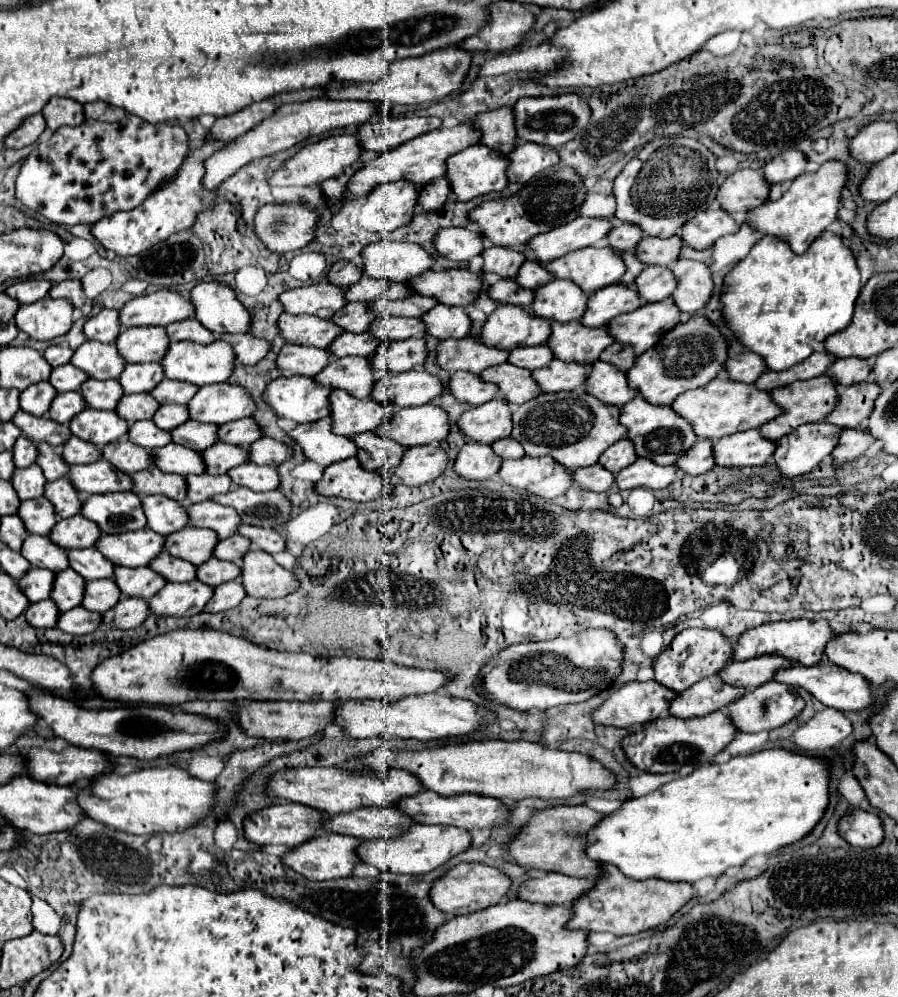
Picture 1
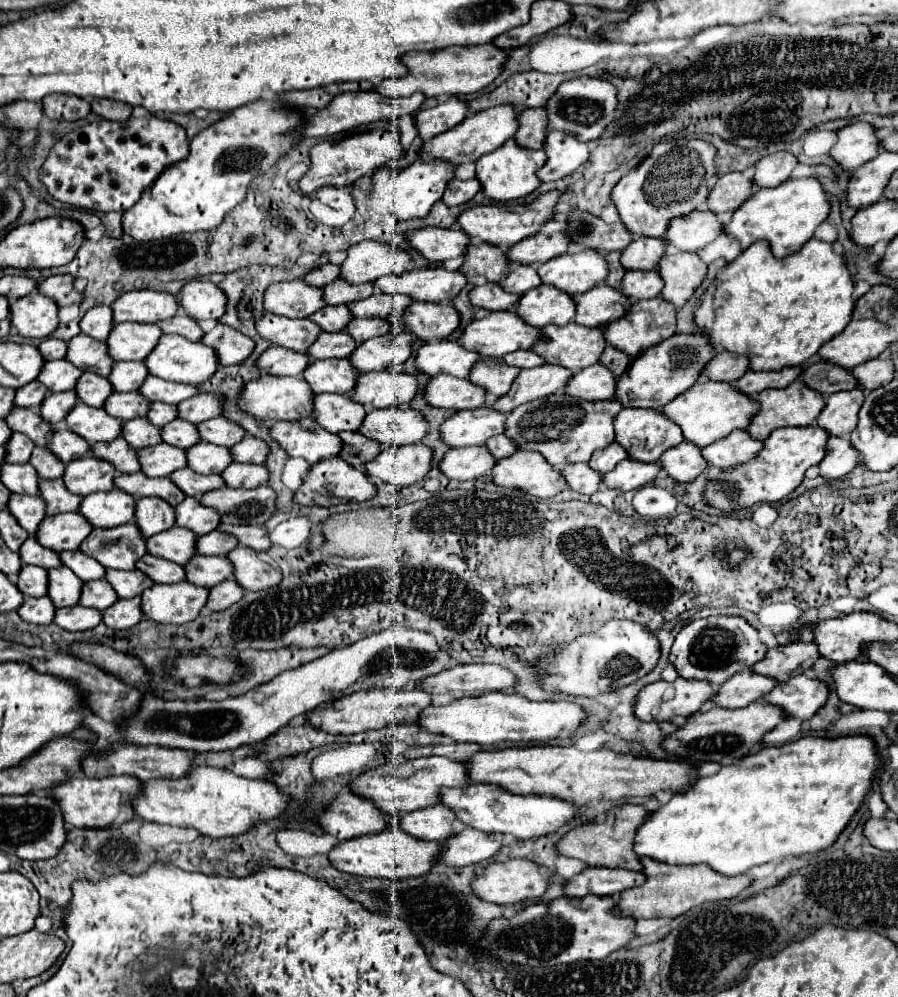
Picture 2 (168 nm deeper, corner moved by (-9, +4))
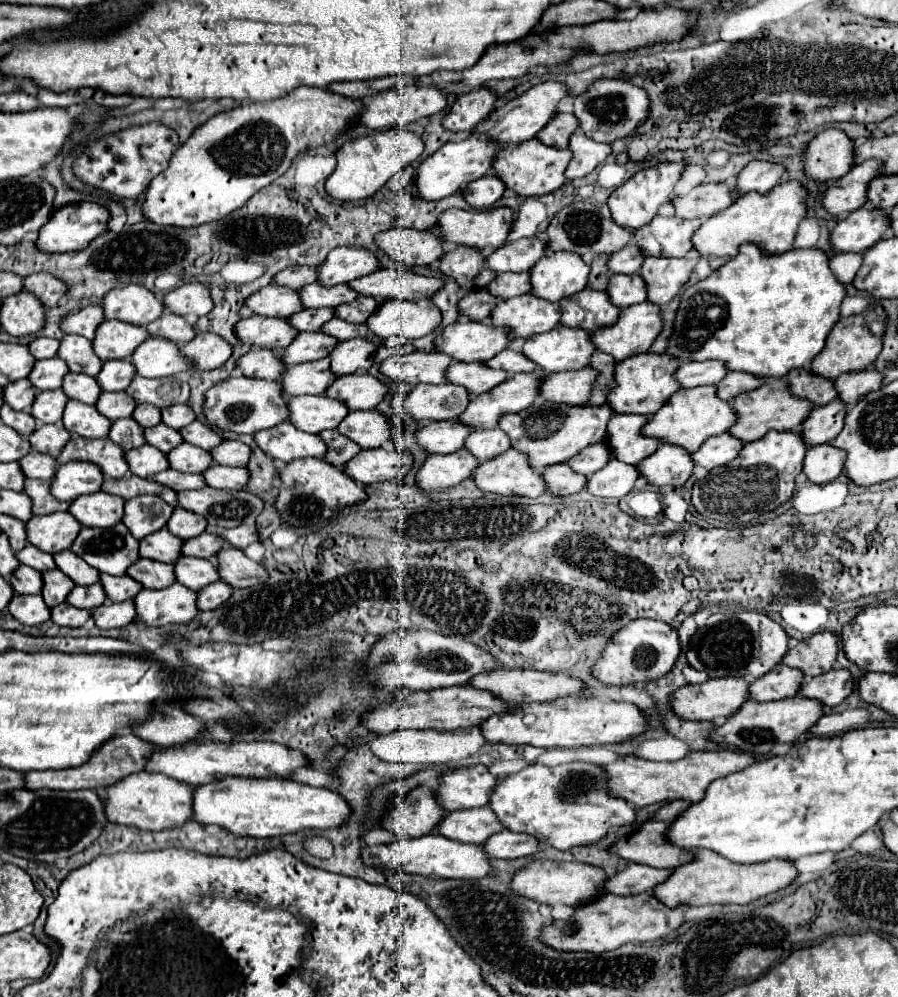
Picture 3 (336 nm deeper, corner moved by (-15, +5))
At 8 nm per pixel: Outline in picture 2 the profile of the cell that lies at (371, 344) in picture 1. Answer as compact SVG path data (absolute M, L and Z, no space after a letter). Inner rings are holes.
M339 331L339 333L323 333L315 339L315 343L305 351L311 361L315 359L331 359L331 357L345 357L349 355L357 343L349 337L349 333Z

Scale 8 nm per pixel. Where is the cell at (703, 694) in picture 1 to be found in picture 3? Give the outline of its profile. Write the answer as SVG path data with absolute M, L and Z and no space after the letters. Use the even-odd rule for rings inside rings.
M779 664L775 666L775 670L749 684L751 688L749 698L755 702L767 702L767 700L781 700L787 696L795 696L797 690L801 688L801 682L803 674L799 670Z

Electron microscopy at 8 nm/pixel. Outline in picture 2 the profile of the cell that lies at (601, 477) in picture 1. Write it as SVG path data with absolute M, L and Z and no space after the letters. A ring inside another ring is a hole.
M587 463L565 465L561 469L561 475L565 477L569 489L573 489L577 493L585 493L585 495L595 493L597 487L599 487L599 483L601 483L601 473L593 471Z

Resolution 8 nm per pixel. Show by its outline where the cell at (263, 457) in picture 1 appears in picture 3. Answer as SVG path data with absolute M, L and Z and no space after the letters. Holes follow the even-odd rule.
M225 440L215 450L211 450L213 460L223 466L247 466L251 458L251 448L237 440Z

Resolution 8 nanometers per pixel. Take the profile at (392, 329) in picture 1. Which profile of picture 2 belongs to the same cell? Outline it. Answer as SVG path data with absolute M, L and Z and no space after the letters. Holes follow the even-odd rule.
M353 319L349 321L349 327L345 331L357 339L357 343L363 343L371 337L379 337L393 331L393 325L387 319Z

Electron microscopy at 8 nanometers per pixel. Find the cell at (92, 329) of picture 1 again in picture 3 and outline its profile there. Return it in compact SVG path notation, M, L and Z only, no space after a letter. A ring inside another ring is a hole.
M87 306L87 308L81 308L79 312L75 314L69 314L61 328L69 334L79 334L79 336L85 336L89 340L95 338L95 332L97 328L103 324L105 316L103 316L103 308L101 306Z

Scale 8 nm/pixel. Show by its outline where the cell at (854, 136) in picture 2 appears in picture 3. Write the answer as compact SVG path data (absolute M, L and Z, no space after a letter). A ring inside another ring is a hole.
M839 128L819 132L805 152L805 174L817 182L845 176L855 162L855 142Z

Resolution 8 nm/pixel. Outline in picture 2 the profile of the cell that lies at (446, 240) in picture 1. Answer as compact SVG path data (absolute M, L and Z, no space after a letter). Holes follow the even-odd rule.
M423 227L407 235L407 243L423 255L427 261L447 261L465 253L469 237L459 229L441 229L441 227Z

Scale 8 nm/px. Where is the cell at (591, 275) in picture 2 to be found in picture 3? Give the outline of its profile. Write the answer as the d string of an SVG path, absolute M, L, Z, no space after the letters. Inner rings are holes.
M549 252L531 268L531 294L559 302L587 288L589 264L579 254Z

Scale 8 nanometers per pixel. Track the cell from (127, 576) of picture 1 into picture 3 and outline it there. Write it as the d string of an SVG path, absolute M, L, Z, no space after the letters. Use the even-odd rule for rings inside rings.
M101 574L101 584L107 592L107 600L109 602L123 602L123 600L131 600L139 594L139 590L143 590L143 586L133 580L131 576L123 574L123 576L111 576L111 574Z

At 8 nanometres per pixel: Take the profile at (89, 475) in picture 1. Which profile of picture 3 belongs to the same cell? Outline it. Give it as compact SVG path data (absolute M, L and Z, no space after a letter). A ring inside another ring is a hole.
M71 460L57 468L55 480L51 484L51 492L59 500L73 502L77 496L99 492L103 480L105 480L103 470L99 470L99 466L93 466L93 462Z

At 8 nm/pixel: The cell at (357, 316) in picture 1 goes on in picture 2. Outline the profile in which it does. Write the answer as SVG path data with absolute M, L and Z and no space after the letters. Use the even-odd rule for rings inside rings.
M337 305L337 307L325 307L321 311L315 311L309 315L309 319L321 327L321 331L343 331L345 325L353 319L347 305Z

